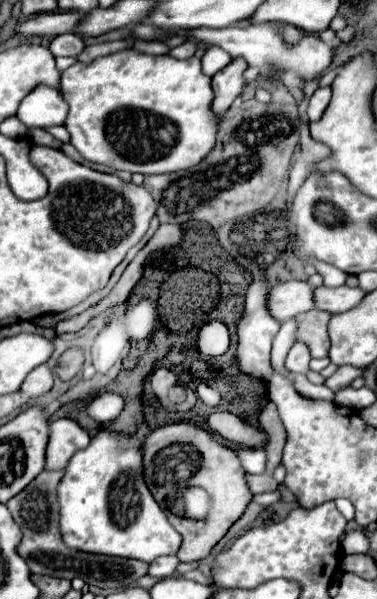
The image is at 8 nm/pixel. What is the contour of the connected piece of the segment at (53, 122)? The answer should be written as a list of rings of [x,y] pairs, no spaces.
[[[39,86],[21,102],[17,118],[27,128],[63,126],[63,120],[67,118],[67,102],[57,90]]]

